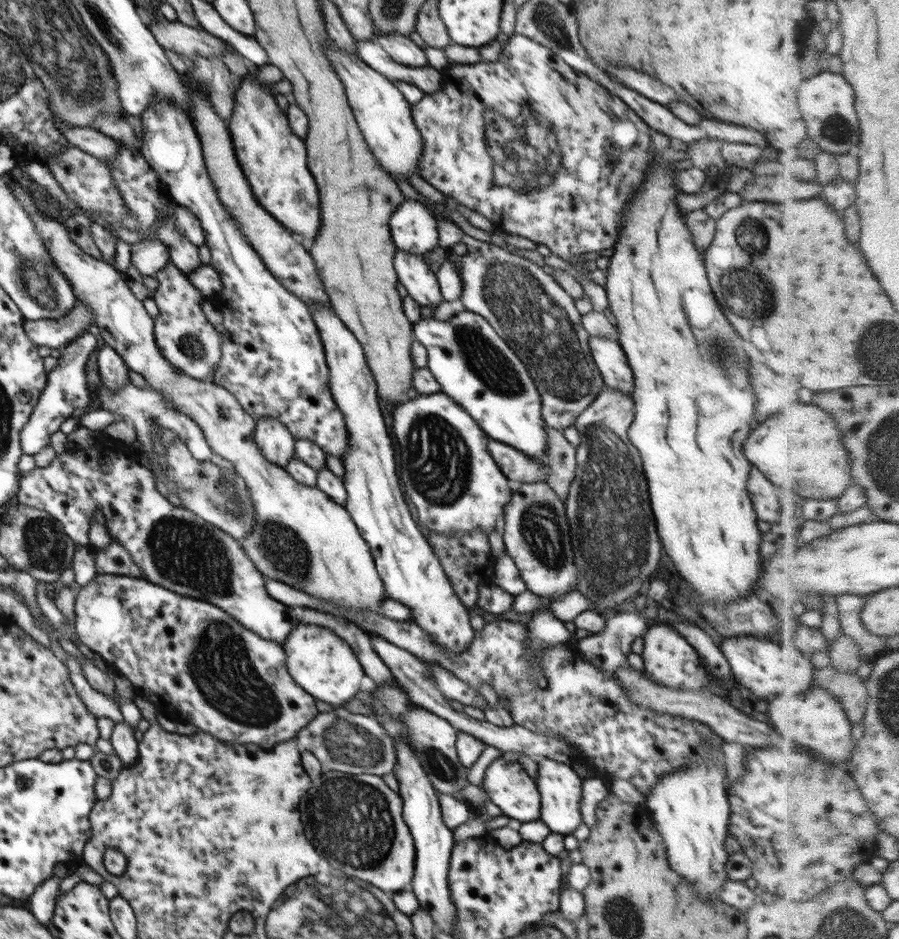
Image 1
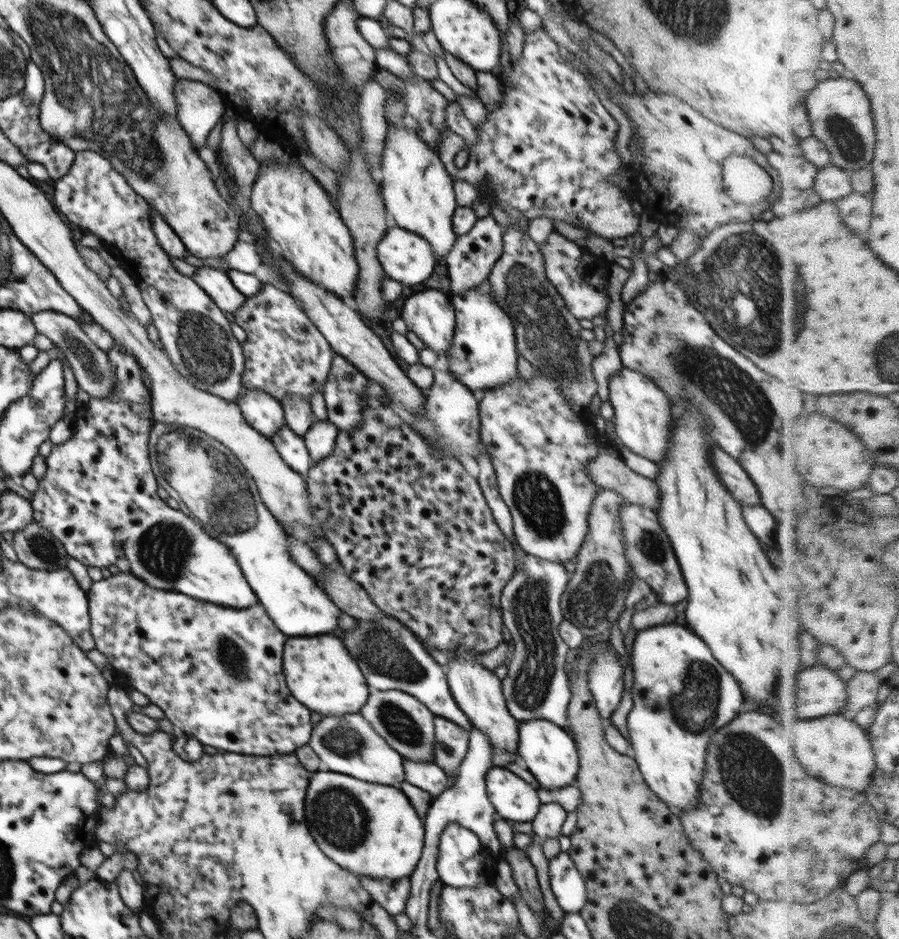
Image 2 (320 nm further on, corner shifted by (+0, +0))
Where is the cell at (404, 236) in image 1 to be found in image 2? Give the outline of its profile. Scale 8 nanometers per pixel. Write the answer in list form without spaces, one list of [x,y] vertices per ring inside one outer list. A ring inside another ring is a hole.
[[[398,227],[389,228],[376,253],[385,275],[403,286],[428,280],[439,263],[426,239]]]

